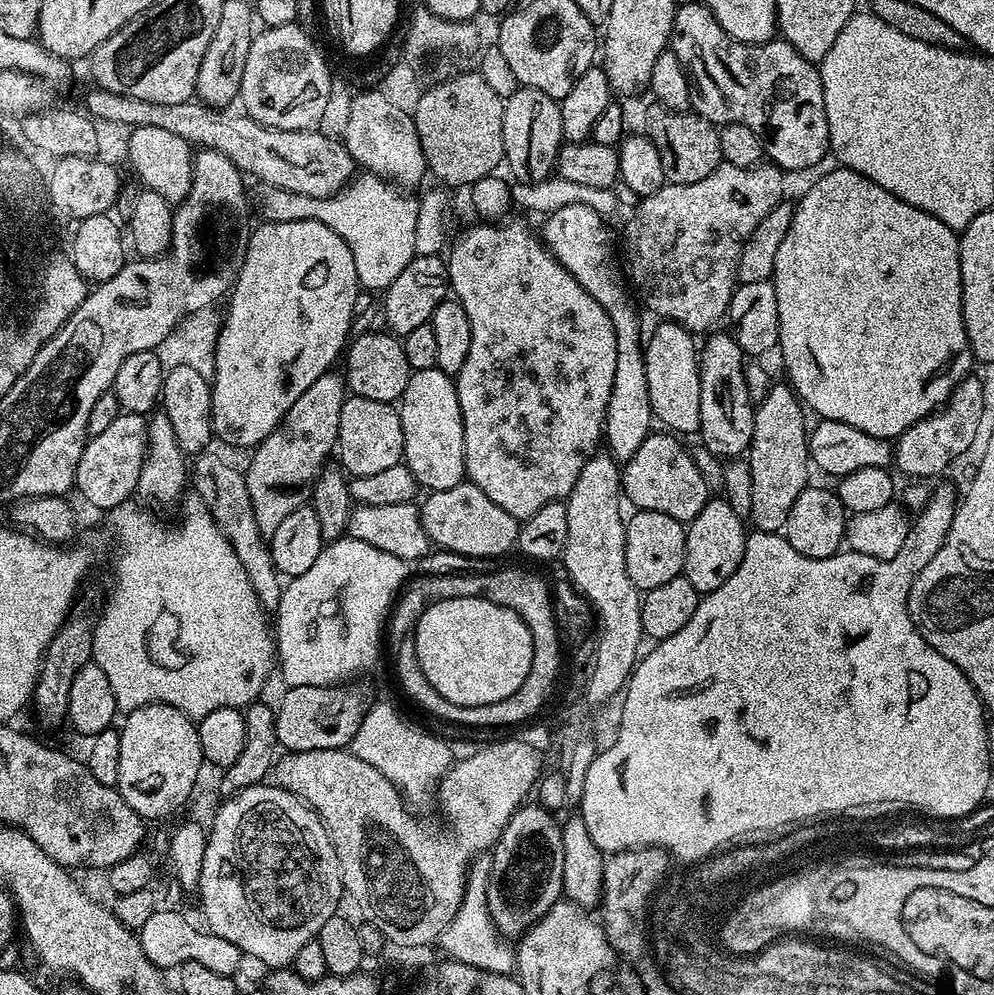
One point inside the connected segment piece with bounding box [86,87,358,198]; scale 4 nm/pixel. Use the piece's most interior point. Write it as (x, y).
(309, 162)

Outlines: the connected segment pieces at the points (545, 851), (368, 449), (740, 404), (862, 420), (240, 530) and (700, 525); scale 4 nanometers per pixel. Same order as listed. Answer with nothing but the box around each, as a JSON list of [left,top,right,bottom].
[[488,802,564,938],[336,395,404,477],[698,330,754,458],[771,166,974,442],[192,453,284,614],[683,498,746,594]]

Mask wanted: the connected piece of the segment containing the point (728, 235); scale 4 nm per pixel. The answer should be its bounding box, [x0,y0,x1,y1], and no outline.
[622,162,785,334]

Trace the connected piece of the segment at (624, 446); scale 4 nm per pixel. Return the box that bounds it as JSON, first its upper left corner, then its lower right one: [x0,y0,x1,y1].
[542,204,654,462]

